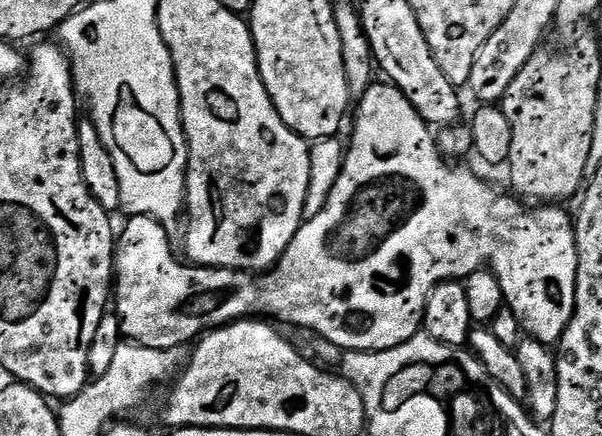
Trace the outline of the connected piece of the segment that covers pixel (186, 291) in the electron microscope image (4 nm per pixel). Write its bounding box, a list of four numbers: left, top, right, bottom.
[115,84,577,352]

